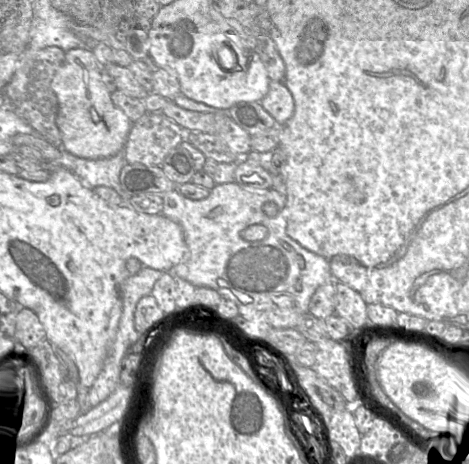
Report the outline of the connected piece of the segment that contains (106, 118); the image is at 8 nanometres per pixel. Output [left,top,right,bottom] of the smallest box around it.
[52,47,133,159]

